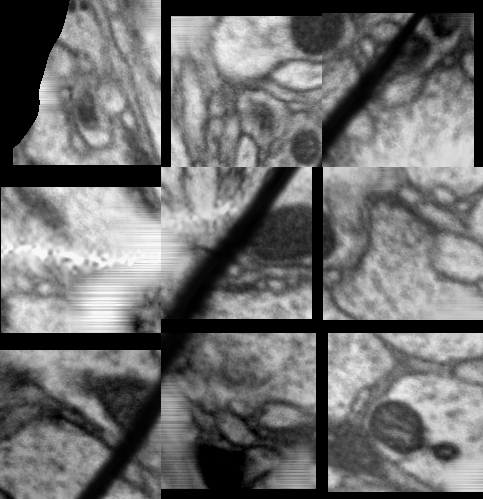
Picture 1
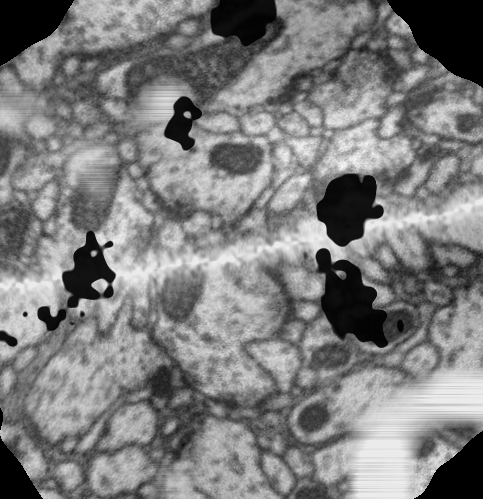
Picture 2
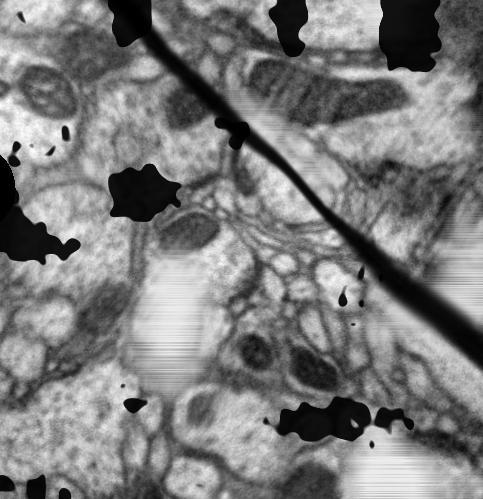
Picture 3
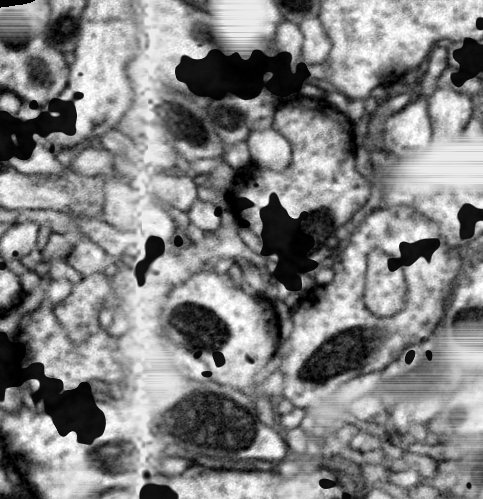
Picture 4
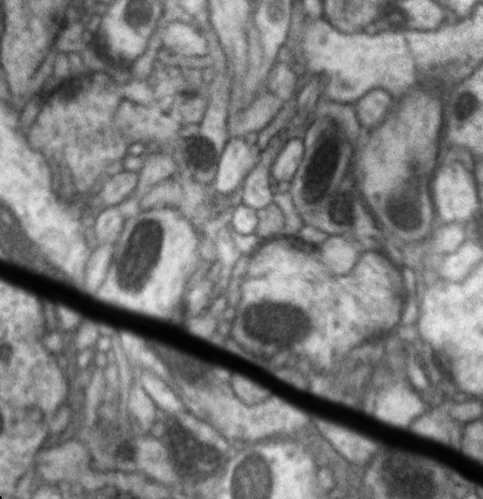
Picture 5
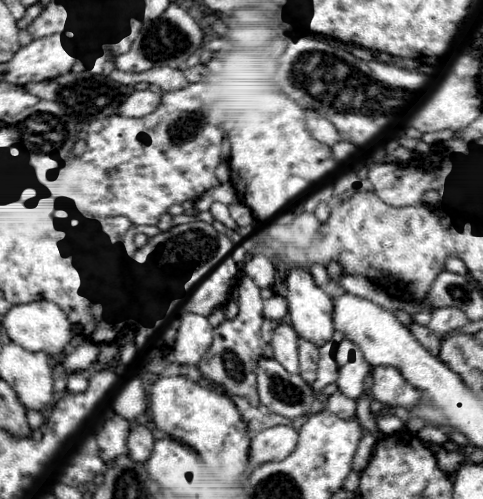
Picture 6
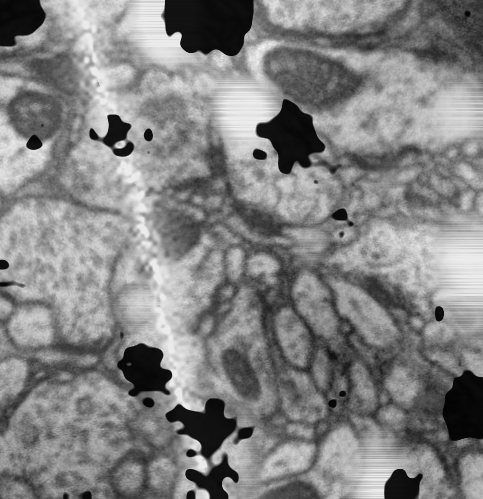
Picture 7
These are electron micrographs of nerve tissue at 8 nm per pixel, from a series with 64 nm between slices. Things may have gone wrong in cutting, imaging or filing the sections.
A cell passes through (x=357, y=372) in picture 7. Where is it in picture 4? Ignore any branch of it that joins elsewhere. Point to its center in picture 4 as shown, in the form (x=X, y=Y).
(x=118, y=212)

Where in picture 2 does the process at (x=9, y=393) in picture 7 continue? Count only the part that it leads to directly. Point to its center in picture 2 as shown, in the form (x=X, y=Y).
(x=124, y=471)

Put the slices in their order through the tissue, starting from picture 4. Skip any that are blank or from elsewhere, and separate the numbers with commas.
4, 5, 2, 3, 6, 1, 7

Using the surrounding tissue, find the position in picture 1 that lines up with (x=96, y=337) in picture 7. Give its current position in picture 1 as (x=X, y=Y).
(x=396, y=211)

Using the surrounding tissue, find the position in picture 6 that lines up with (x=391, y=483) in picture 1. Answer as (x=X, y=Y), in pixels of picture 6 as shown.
(x=39, y=82)

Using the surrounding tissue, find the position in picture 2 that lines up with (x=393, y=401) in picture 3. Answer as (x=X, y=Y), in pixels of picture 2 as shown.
(x=465, y=292)

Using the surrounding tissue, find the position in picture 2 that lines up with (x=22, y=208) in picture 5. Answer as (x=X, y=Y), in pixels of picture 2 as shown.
(x=281, y=46)

